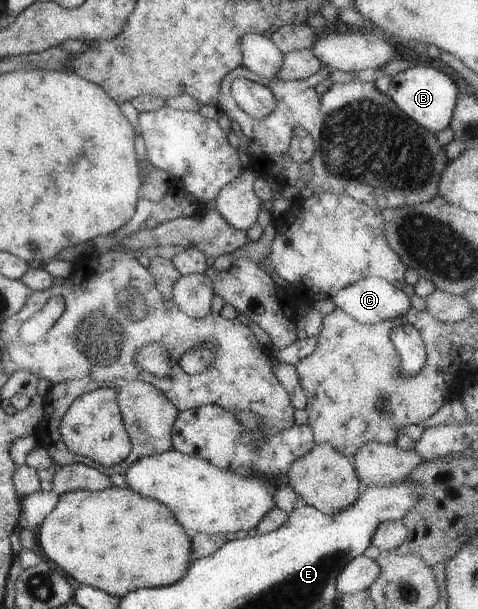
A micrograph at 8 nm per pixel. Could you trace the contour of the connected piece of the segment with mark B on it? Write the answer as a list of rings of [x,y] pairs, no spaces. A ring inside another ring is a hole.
[[[410,65],[406,70],[390,77],[386,95],[418,126],[436,134],[449,125],[455,107],[456,94],[456,85],[442,71],[436,71],[426,65]]]

